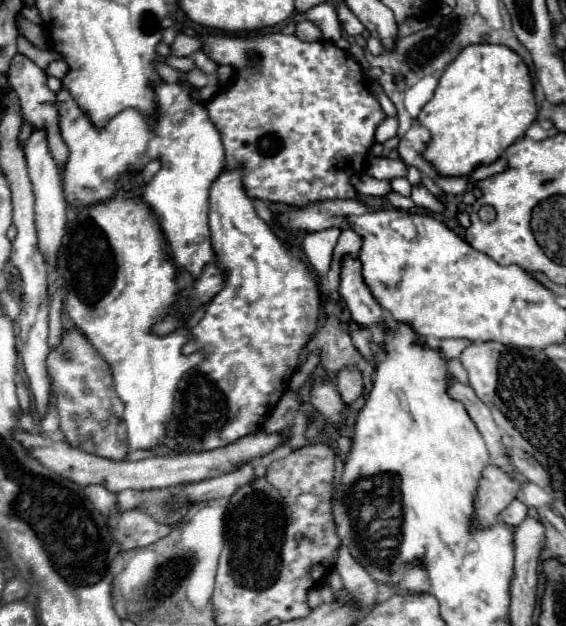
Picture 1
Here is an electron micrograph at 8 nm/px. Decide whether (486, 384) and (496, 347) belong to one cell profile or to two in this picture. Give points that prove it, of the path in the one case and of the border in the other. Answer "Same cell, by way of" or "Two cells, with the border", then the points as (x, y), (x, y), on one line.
Same cell, by way of (482, 362)

